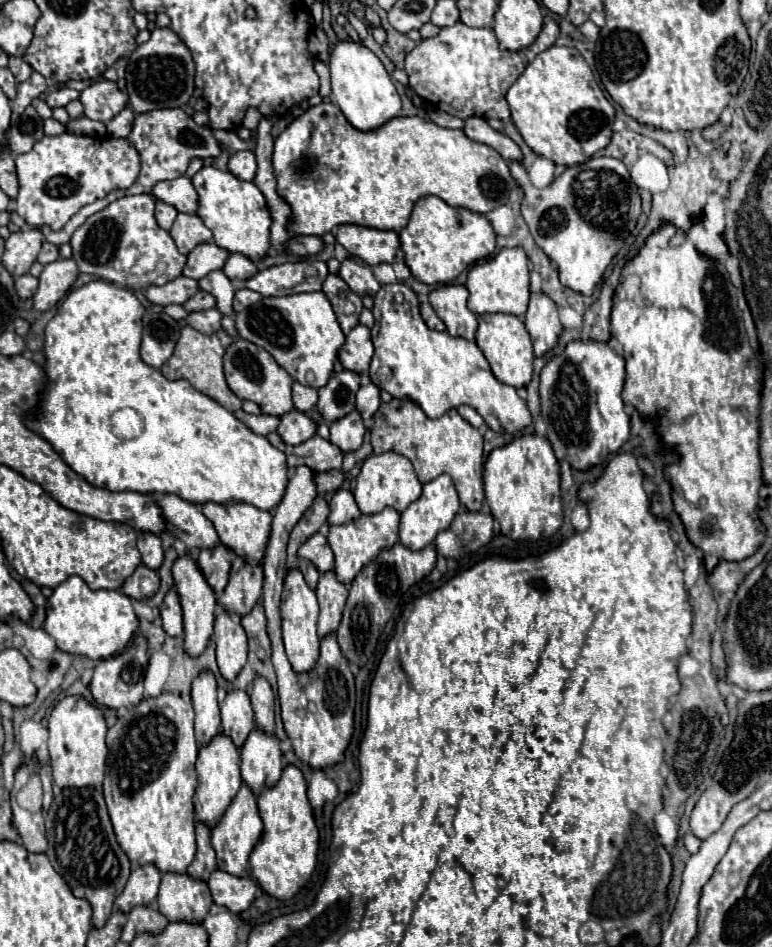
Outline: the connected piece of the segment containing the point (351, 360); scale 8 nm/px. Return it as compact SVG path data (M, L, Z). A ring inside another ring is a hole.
M358 324L346 334L346 342L338 352L338 358L346 370L356 370L358 374L368 370L372 358L372 342L370 342L370 328Z

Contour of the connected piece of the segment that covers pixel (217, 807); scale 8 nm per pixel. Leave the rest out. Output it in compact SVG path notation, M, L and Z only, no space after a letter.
M220 732L206 746L202 746L198 750L196 772L198 772L198 788L196 788L196 796L194 796L194 812L196 812L198 820L206 822L208 826L214 826L242 784L240 752L238 752L236 744L232 742L232 738L228 738L226 734Z

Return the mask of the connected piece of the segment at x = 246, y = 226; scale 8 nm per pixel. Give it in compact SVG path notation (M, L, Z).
M204 166L192 178L198 192L198 216L212 230L214 242L228 252L240 252L248 258L264 256L270 248L270 212L266 200L254 182L238 180L228 170Z

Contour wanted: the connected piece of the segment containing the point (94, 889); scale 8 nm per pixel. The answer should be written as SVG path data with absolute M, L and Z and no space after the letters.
M64 788L62 806L54 802L46 814L46 838L46 856L52 866L64 876L74 896L86 898L92 904L92 924L104 926L108 914L112 914L116 896L130 876L130 860L116 840L102 792L96 788Z

